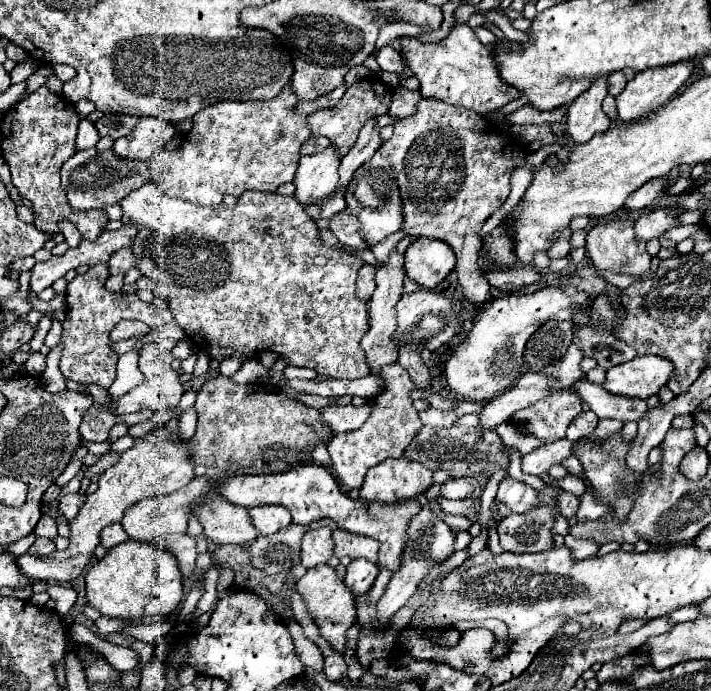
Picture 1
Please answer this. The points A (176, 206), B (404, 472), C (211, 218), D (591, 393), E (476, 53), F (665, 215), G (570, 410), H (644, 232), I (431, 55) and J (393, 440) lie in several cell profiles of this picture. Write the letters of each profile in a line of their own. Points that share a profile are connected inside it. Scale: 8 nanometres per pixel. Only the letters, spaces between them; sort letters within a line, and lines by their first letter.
A C
B
D
E I
F H
G
J

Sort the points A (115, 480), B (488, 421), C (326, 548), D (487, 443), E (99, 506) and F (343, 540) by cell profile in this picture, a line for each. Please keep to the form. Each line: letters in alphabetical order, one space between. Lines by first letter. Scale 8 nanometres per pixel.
A E
B
C
D
F

